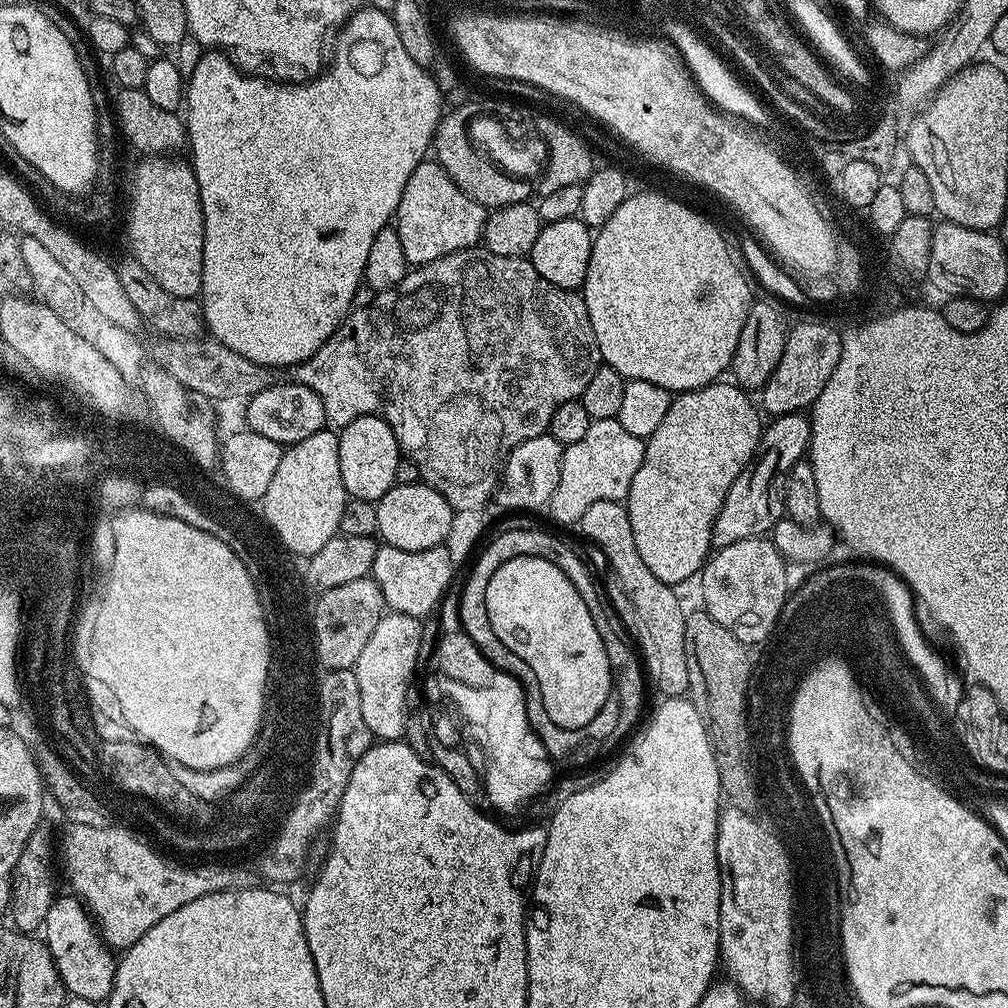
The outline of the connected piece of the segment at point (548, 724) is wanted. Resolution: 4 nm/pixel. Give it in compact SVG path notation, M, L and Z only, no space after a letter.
M484 572L472 580L472 584L466 584L460 595L460 621L464 627L464 633L478 646L478 650L491 662L495 668L500 668L506 674L510 674L522 686L524 691L524 701L528 711L528 720L533 726L536 738L544 744L548 755L552 757L557 765L560 764L584 764L588 760L587 752L596 752L600 748L600 743L616 732L616 721L611 715L601 714L592 719L591 724L586 728L563 728L546 714L546 706L542 706L542 686L534 678L534 670L530 670L529 664L522 662L514 650L505 648L502 638L494 634L490 626L490 618L486 614L486 590L484 588Z

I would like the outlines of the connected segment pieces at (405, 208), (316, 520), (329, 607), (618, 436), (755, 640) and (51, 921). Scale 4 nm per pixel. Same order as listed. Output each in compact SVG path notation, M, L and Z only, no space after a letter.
M426 158L414 166L406 190L398 202L394 227L402 242L402 254L406 254L409 265L429 264L446 254L454 254L463 248L474 248L481 243L488 223L488 212L474 198L462 194L454 186L454 178L442 170L435 159Z
M331 431L310 434L310 438L302 438L302 442L285 447L278 470L274 470L274 478L270 478L270 486L262 497L262 512L272 517L274 530L280 532L280 537L288 540L291 548L300 548L300 552L312 555L340 532L346 499L342 470L338 466L340 438Z
M371 575L357 578L355 582L346 582L342 586L334 586L330 590L320 592L314 600L317 615L313 619L315 636L315 659L324 670L355 669L358 654L366 646L370 634L374 634L374 626L386 615L386 605L382 598L382 590Z
M620 420L591 421L586 434L564 449L558 486L554 486L554 494L550 494L546 512L560 524L576 526L591 503L602 499L623 501L630 482L634 482L634 474L638 474L638 466L642 466L644 446L645 441L630 434Z
M755 536L717 548L709 555L699 573L700 592L704 595L703 611L722 622L746 646L763 645L774 630L783 604L788 600L788 568L771 539Z
M60 894L53 899L43 922L42 939L56 959L56 969L68 996L107 1001L114 986L117 957L100 937L100 929L96 927L88 909L75 895L67 895Z

